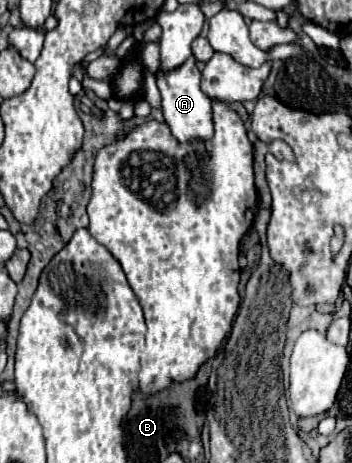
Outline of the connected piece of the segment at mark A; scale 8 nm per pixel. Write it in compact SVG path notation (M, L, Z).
M195 57L187 59L183 65L171 71L157 71L157 87L161 91L161 111L165 123L169 125L171 133L179 141L195 141L195 139L209 139L213 135L213 121L211 121L211 99L199 87L201 73L195 67Z

